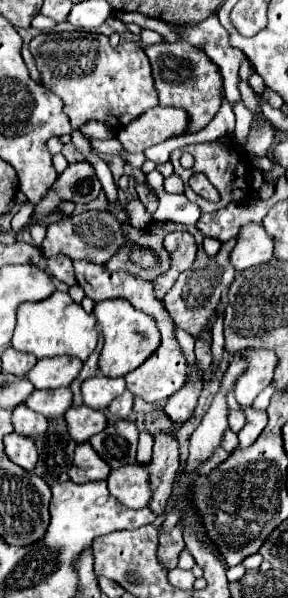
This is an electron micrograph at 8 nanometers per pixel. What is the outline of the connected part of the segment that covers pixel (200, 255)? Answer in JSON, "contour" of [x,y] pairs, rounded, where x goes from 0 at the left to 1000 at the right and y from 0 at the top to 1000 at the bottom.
{"contour":[[[583,371],[569,381],[625,381],[639,388],[660,388],[688,408],[688,421],[681,421],[681,435],[667,441],[660,452],[632,455],[611,468],[611,475],[590,482],[590,488],[569,495],[569,512],[576,518],[590,522],[597,535],[604,538],[625,538],[625,545],[653,555],[653,559],[688,559],[694,565],[708,565],[715,572],[736,572],[736,562],[708,559],[708,538],[722,538],[722,525],[736,525],[736,518],[750,518],[750,512],[764,508],[764,498],[771,498],[771,488],[799,478],[792,472],[792,462],[785,455],[799,452],[806,455],[806,468],[813,468],[813,445],[799,438],[799,421],[819,408],[819,398],[806,398],[799,405],[785,405],[764,421],[729,431],[708,415],[701,415],[701,391],[681,385],[681,378],[639,378],[639,375],[597,375]]]}

